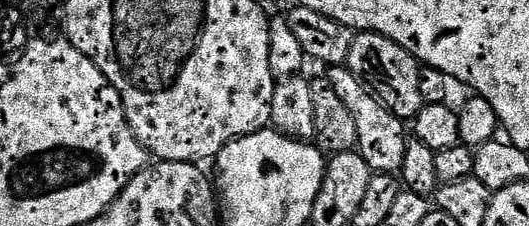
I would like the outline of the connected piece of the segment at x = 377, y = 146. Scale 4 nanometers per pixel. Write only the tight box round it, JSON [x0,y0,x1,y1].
[328,66,408,176]

